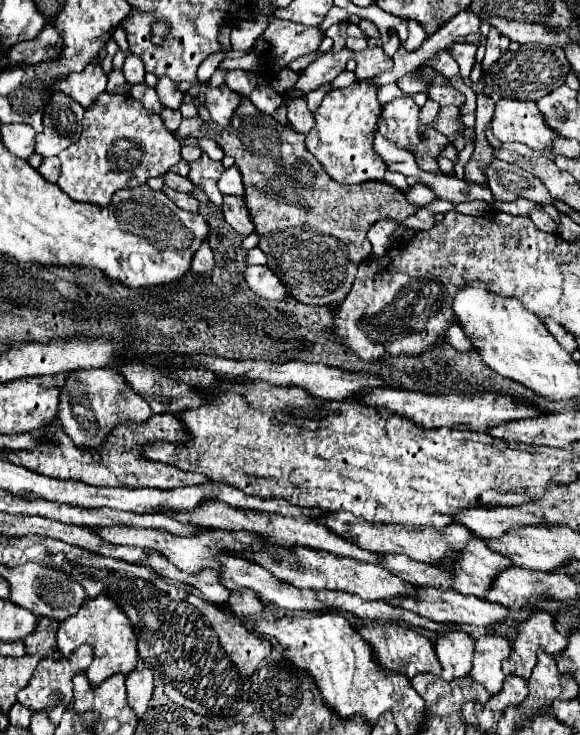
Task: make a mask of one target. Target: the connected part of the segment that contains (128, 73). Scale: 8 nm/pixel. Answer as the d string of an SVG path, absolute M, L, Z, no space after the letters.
M128 55L126 57L126 61L124 61L124 77L126 77L126 81L130 83L130 85L136 85L136 83L144 83L144 75L146 75L146 71L144 71L144 65L142 65L142 61L136 57L136 55Z

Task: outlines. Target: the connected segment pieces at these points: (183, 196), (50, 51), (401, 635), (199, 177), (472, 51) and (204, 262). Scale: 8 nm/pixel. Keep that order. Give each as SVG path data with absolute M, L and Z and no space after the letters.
M164 189L164 193L184 211L196 213L200 209L200 201L194 195L190 195L190 193L180 193L180 191L172 191L172 189Z
M46 25L42 29L42 33L30 41L20 41L16 43L10 51L8 51L8 61L10 63L20 63L20 61L26 61L26 63L40 63L40 61L46 61L46 57L56 57L60 47L62 47L62 39L58 37L58 31L56 27L52 25Z
M386 623L386 625L360 625L358 633L362 635L364 641L368 641L372 645L374 655L376 655L376 663L386 671L402 673L408 679L412 679L416 673L432 673L432 675L442 673L442 665L436 657L434 645L430 643L430 639L426 639L424 635L420 635L412 627L402 627L402 625L392 625L392 623Z
M202 155L198 161L190 163L188 179L200 187L216 207L222 207L222 193L216 187L222 173L224 165L220 161L212 161L208 155Z
M452 43L450 55L454 61L460 65L460 71L464 73L464 79L470 77L470 71L474 67L474 57L476 57L476 47L468 43Z
M204 243L198 251L196 251L196 257L192 261L192 271L198 273L198 275L206 275L214 269L214 257L212 257L212 249L208 247L208 243Z

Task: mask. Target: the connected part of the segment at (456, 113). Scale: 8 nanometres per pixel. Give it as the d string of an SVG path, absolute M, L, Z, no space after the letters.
M456 105L442 107L440 113L438 113L438 117L434 121L436 121L436 125L440 125L442 133L448 133L448 139L452 143L456 131L460 129L460 109L456 109Z

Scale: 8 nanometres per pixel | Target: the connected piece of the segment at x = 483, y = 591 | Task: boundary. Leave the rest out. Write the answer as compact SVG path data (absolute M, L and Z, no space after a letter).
M470 541L468 549L460 553L456 569L452 569L452 575L456 577L454 589L464 595L486 597L492 589L494 579L510 565L514 565L510 557L488 549L482 541Z

